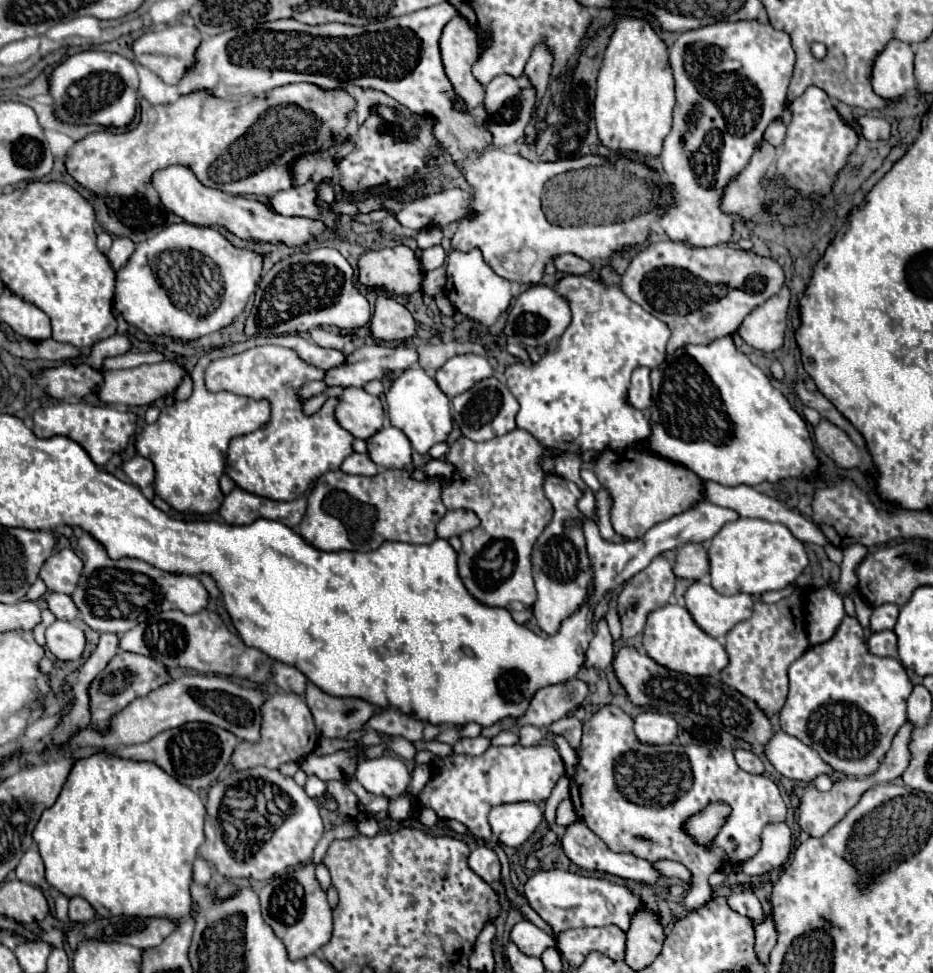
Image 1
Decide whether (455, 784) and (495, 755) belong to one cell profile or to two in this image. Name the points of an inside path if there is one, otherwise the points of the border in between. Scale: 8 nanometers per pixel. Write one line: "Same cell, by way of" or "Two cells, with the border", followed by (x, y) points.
Same cell, by way of (456, 777)

